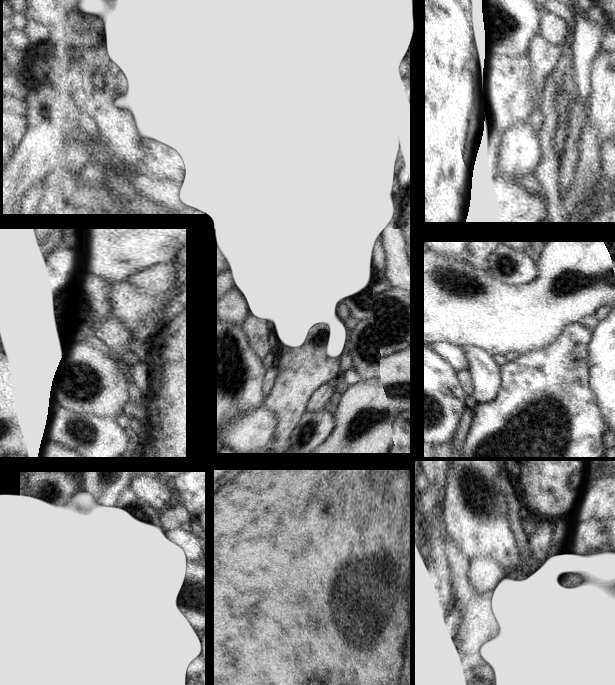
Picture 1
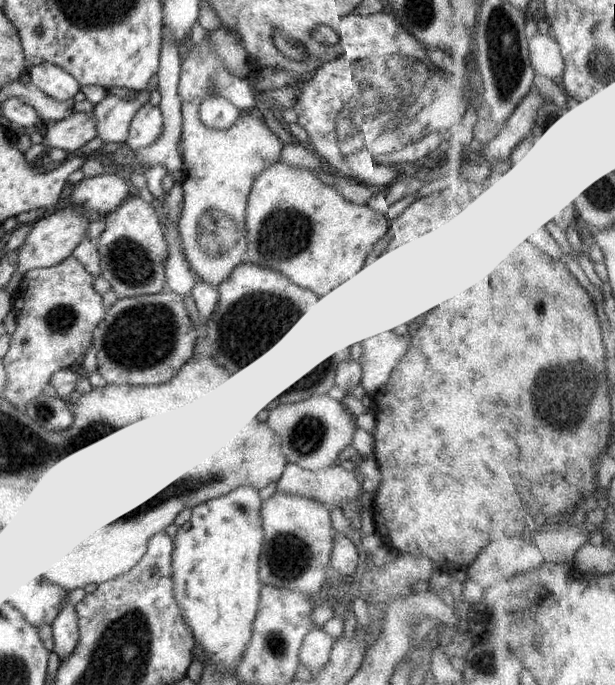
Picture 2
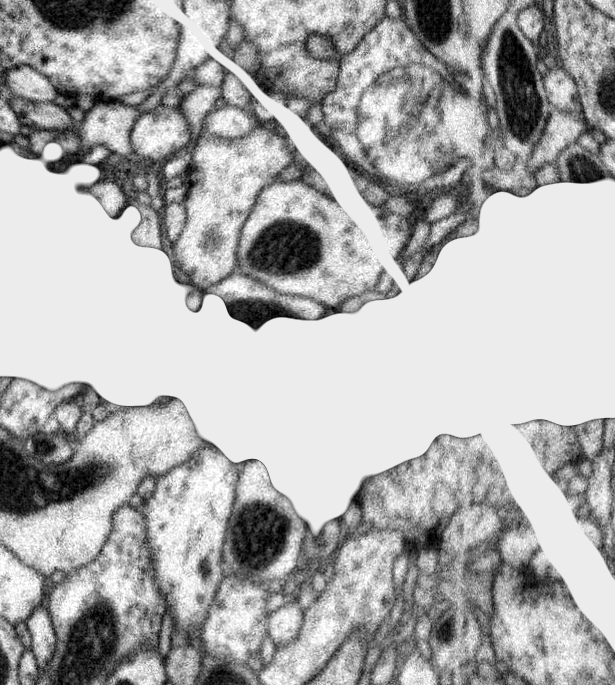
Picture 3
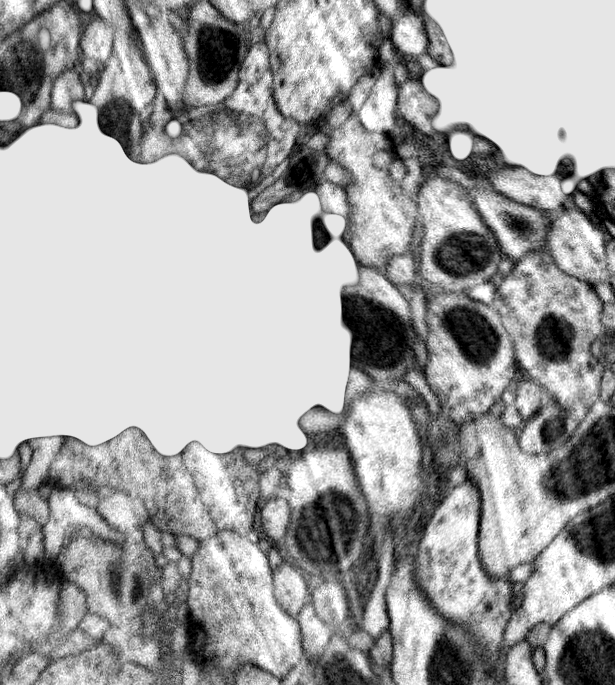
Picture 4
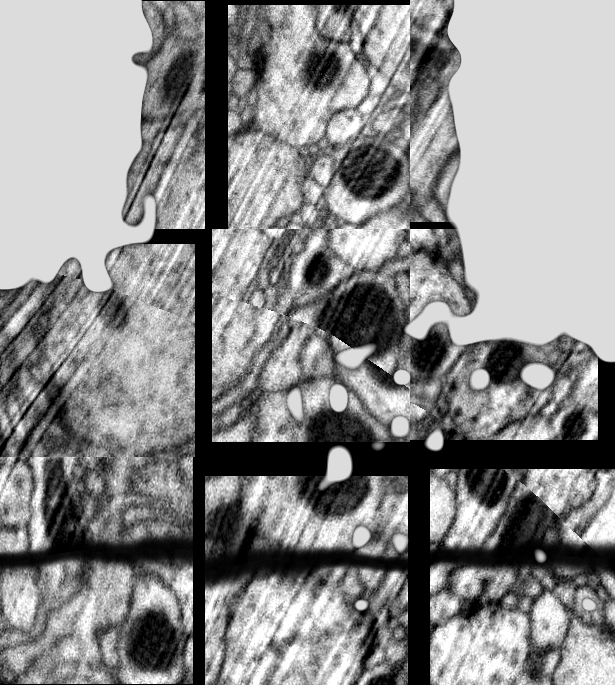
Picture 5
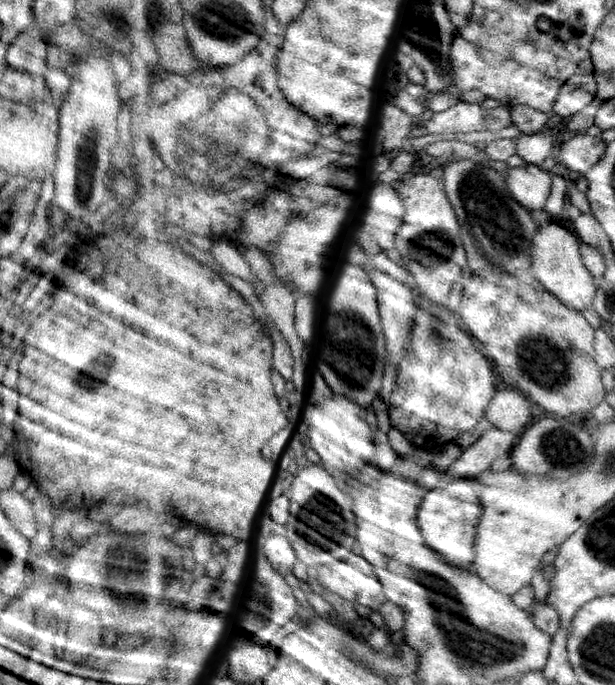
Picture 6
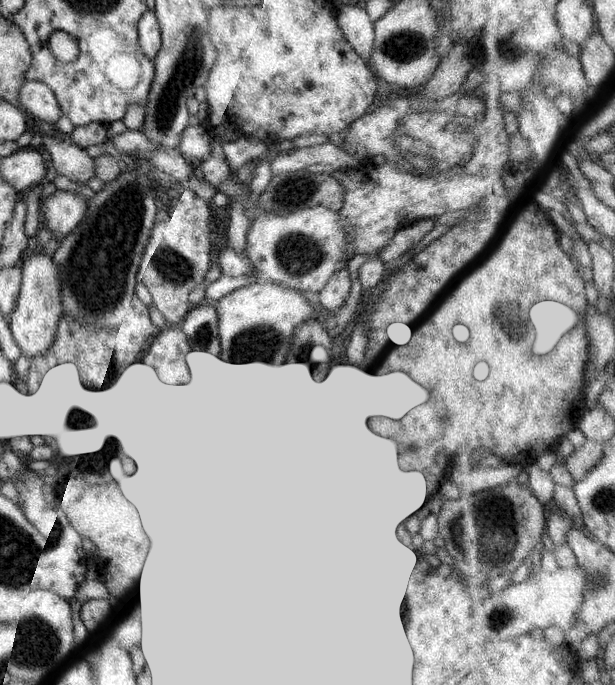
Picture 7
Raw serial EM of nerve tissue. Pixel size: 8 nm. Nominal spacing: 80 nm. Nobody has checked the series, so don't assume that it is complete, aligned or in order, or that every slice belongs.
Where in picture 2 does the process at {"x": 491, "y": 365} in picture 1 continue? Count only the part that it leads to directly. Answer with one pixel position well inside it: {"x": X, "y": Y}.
{"x": 64, "y": 626}

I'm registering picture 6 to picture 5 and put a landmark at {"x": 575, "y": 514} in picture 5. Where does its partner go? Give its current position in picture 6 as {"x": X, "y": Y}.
{"x": 588, "y": 237}

